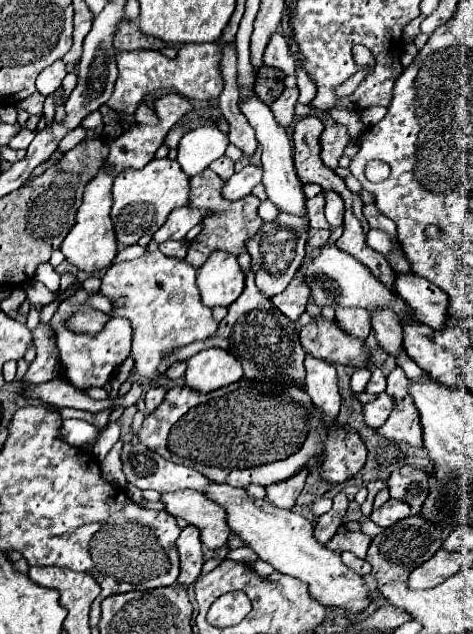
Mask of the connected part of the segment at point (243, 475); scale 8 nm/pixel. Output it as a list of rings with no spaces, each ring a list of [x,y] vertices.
[[[241,379],[239,383],[211,391],[207,395],[191,391],[189,387],[175,387],[167,391],[161,407],[145,417],[139,429],[139,441],[149,451],[163,455],[163,459],[171,459],[173,463],[191,467],[201,475],[207,475],[207,479],[215,483],[227,483],[231,487],[247,487],[249,483],[269,485],[285,481],[299,469],[309,465],[313,457],[323,461],[323,479],[331,483],[343,483],[365,465],[367,449],[355,431],[347,431],[337,425],[323,425],[319,417],[321,413],[311,403],[307,391],[295,385],[255,383]]]

